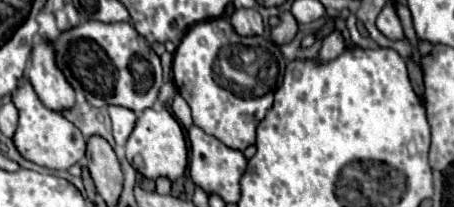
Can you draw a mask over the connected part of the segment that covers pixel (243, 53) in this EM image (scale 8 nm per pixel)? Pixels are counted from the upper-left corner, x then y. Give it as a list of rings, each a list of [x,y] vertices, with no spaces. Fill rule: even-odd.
[[[225,16],[203,21],[193,25],[185,37],[181,39],[175,55],[173,55],[173,79],[179,95],[189,103],[193,113],[193,123],[205,133],[217,137],[231,149],[245,151],[255,145],[255,129],[259,121],[265,117],[267,109],[273,105],[273,95],[279,83],[283,81],[283,73],[287,67],[287,59],[281,55],[279,47],[267,37],[239,37]]]

